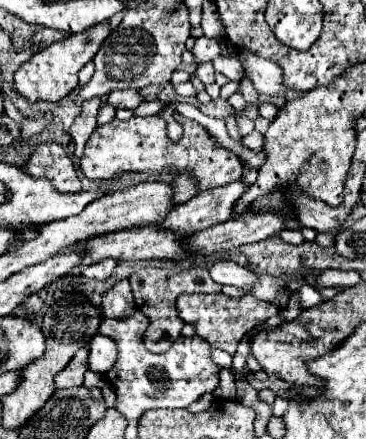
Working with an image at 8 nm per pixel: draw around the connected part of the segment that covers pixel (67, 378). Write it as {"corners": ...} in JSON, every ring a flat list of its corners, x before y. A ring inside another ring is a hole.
{"corners":[[88,346,80,348,76,356,70,360,70,364,54,378,58,388,74,388,80,386,84,380,84,372,88,370]]}

